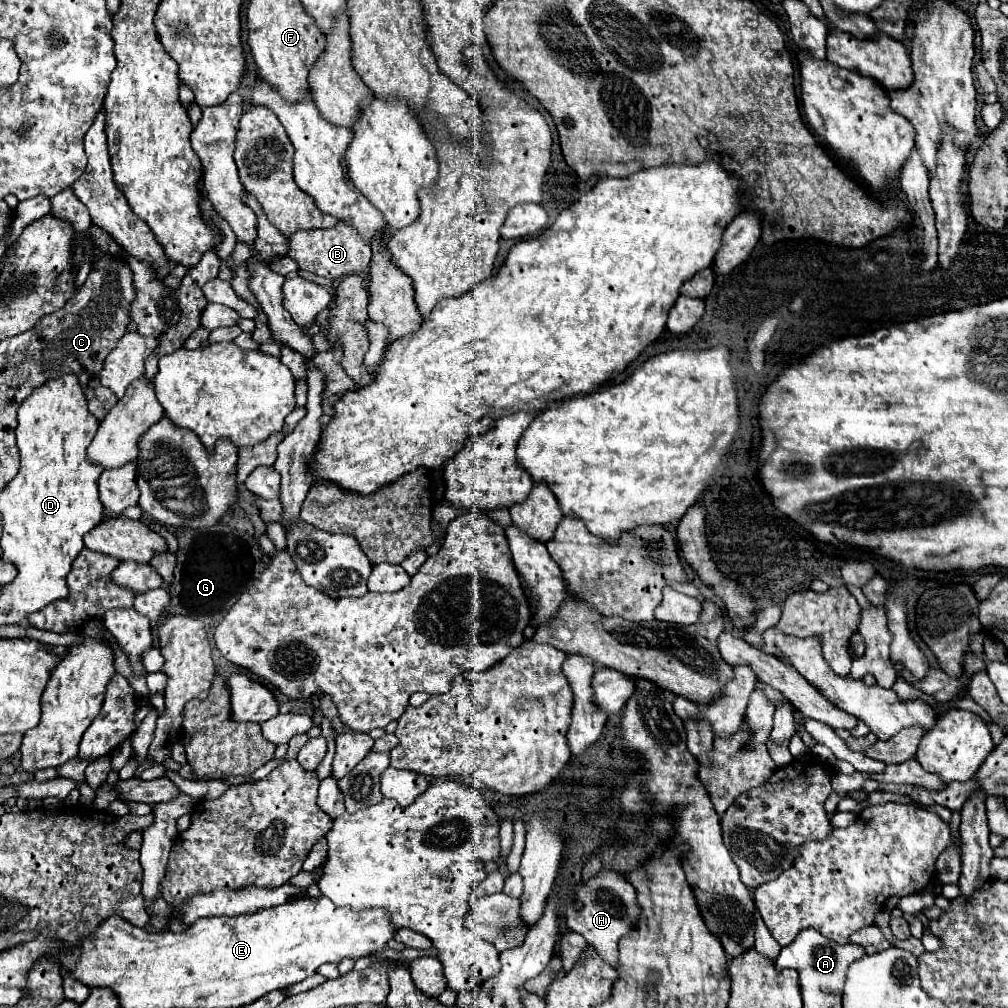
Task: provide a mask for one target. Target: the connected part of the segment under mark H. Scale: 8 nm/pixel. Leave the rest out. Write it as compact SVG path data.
M598 873L596 877L588 881L580 881L574 893L574 899L582 903L582 909L562 909L562 915L568 923L568 927L576 933L580 933L590 945L596 947L598 955L608 961L612 967L618 965L618 941L628 929L636 925L636 919L640 917L640 907L636 905L636 891L634 887L620 877L620 873Z

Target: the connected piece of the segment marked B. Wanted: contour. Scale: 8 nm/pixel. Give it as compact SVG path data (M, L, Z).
M338 221L336 227L330 229L312 229L312 231L296 231L288 235L288 257L298 263L298 269L316 273L320 277L346 277L360 275L370 265L370 245L364 237L358 235L356 227L350 221Z

